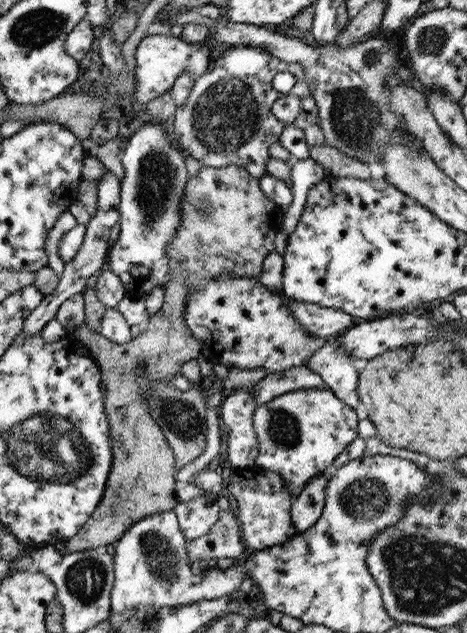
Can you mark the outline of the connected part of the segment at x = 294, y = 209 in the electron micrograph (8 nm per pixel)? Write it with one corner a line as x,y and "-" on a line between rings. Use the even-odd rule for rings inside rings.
307,157
305,159
294,159
290,163
291,178
291,203
283,211
280,228
287,236
293,232
300,212
303,211
307,190
311,185
317,183
323,177
323,169
317,162

